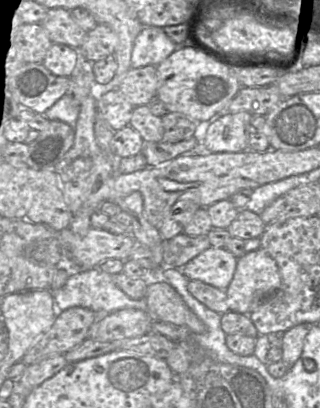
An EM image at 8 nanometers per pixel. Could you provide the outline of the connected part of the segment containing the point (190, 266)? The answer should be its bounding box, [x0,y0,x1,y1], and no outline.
[181,247,238,289]

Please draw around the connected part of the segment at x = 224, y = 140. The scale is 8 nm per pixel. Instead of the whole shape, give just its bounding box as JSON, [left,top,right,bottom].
[203,112,251,153]

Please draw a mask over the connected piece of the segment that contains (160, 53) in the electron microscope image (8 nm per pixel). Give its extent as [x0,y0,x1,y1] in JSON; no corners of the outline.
[131,27,178,68]

